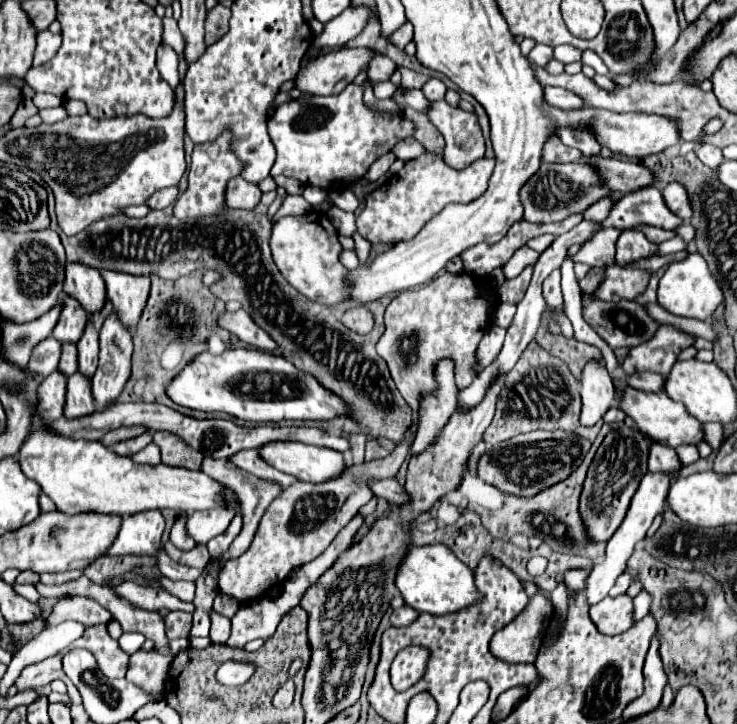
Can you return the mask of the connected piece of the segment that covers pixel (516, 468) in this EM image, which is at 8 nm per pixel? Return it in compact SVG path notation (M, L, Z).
M534 430L534 432L518 434L498 444L498 450L492 450L490 454L484 452L480 456L478 478L496 486L502 492L510 492L518 496L534 496L540 490L572 474L580 466L588 450L590 450L590 440L566 430L552 430L552 432Z

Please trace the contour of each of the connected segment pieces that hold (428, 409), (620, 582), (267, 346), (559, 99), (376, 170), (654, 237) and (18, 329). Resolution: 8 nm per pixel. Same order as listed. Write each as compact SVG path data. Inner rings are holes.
M438 360L434 376L438 376L438 392L422 400L422 412L418 416L418 434L412 446L412 454L422 452L434 442L436 434L448 422L456 406L458 388L454 388L454 364L450 364L450 360Z
M624 572L624 574L620 574L620 576L618 576L618 580L616 580L614 588L610 590L610 596L624 594L624 592L628 590L628 586L630 586L630 572Z
M240 308L236 312L222 312L218 316L218 326L228 330L230 334L238 336L242 342L254 346L254 348L260 348L260 350L274 350L276 348L276 342L260 328L254 324L254 320L250 318L250 314Z
M544 88L544 96L548 100L550 106L554 108L562 108L562 110L570 110L570 108L582 108L584 102L580 96L572 94L570 90L564 90L564 88Z
M388 152L388 154L384 154L384 156L380 156L372 166L370 166L370 170L368 170L368 174L364 176L364 178L368 178L370 182L376 182L380 176L384 176L386 172L388 172L388 168L392 166L392 162L396 160L396 156L392 154L392 152Z
M652 226L648 228L648 240L654 244L660 244L670 238L674 238L674 232L670 232L670 230L660 230L660 228L652 228Z
M60 302L38 320L32 320L26 324L14 324L14 322L2 320L2 344L4 344L6 358L18 364L20 368L26 368L32 348L40 340L50 336L58 316L60 316Z

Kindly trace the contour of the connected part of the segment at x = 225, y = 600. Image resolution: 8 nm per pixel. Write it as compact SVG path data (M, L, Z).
M218 594L216 600L214 600L214 612L222 614L222 616L226 616L226 618L232 618L232 616L236 614L238 606L240 606L238 600L234 600L234 598L230 598L230 596L224 596L224 594Z

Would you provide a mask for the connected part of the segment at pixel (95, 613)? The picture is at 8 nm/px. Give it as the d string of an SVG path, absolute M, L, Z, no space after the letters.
M60 598L50 616L44 620L46 626L56 626L64 620L78 620L86 626L90 624L106 624L112 620L112 614L102 608L96 600L90 598Z

